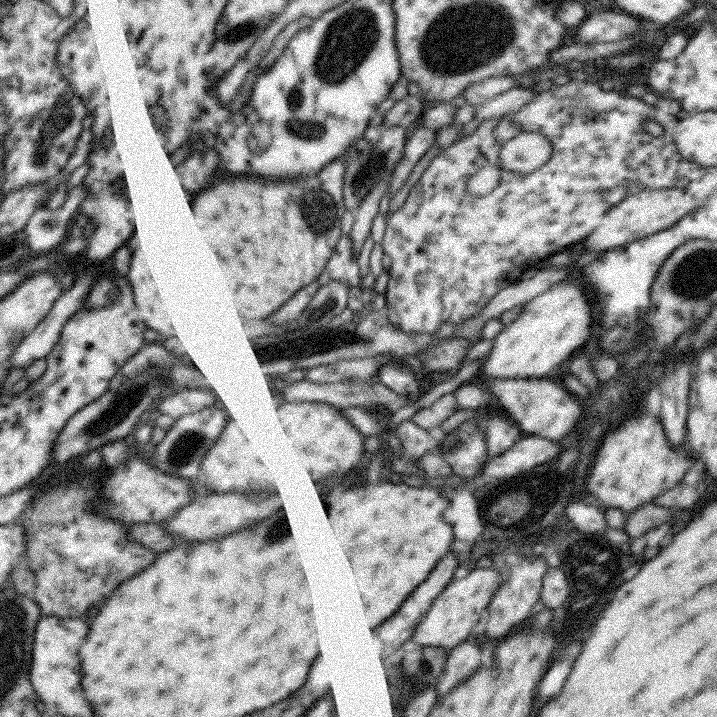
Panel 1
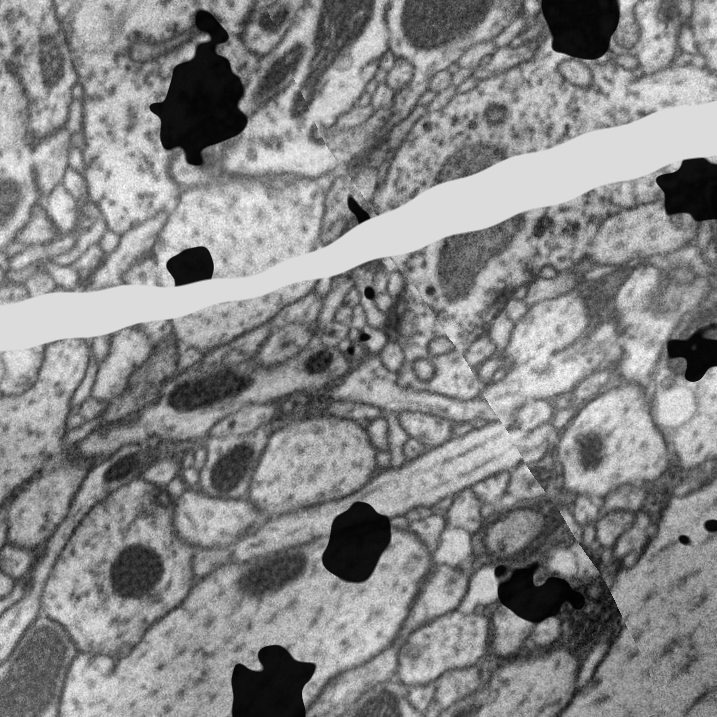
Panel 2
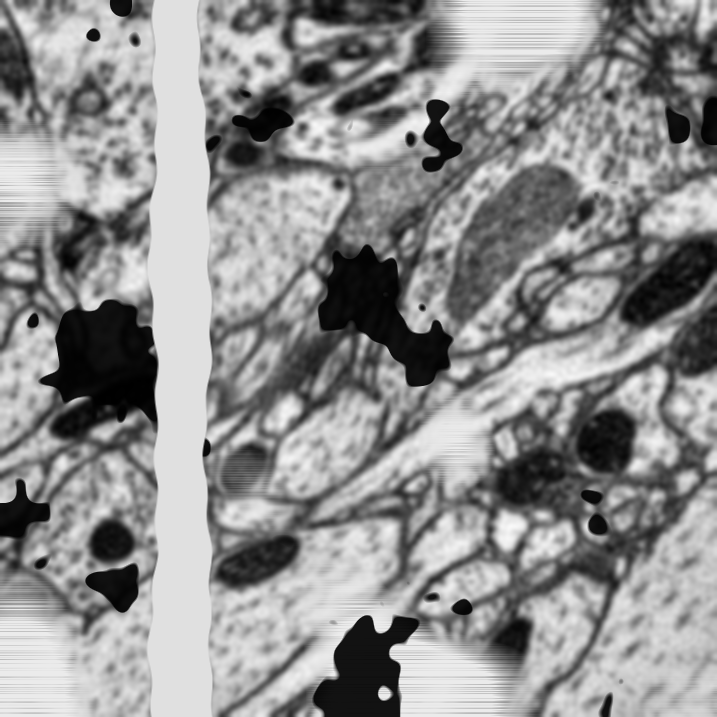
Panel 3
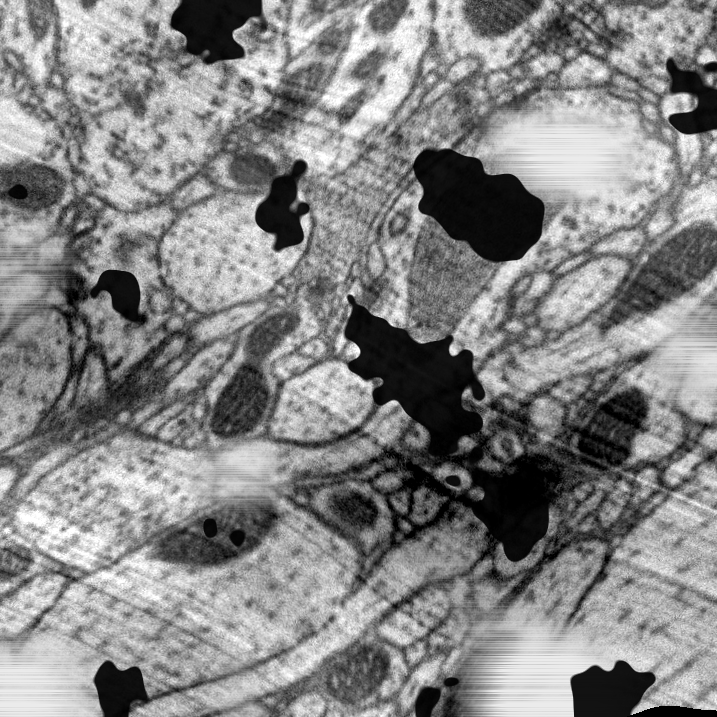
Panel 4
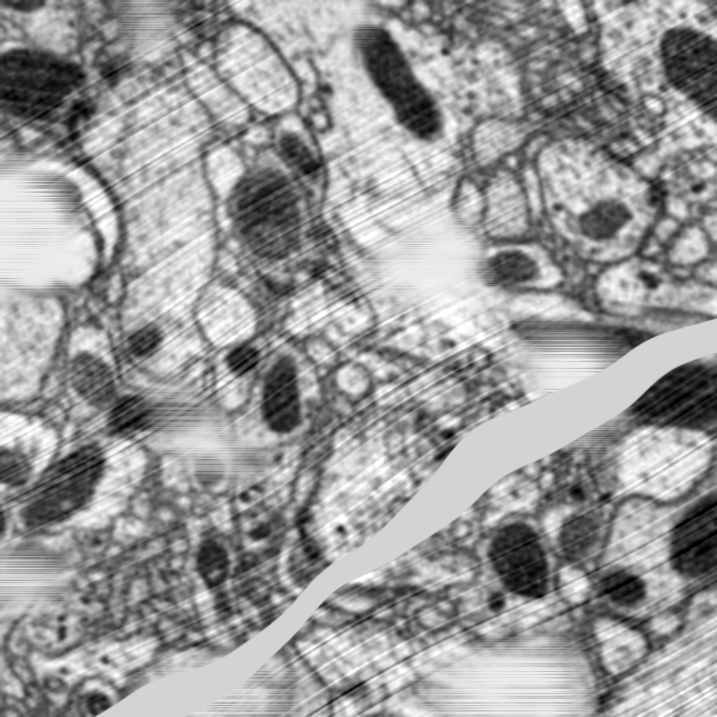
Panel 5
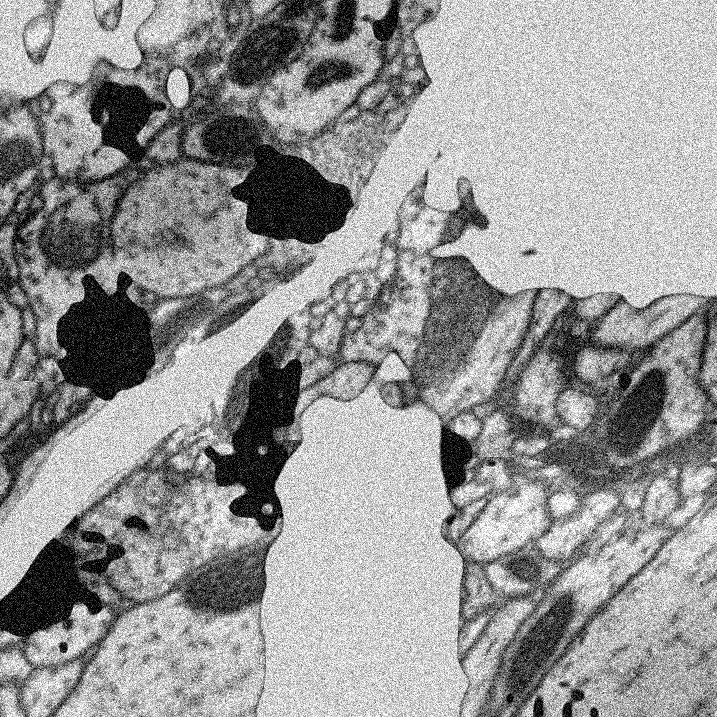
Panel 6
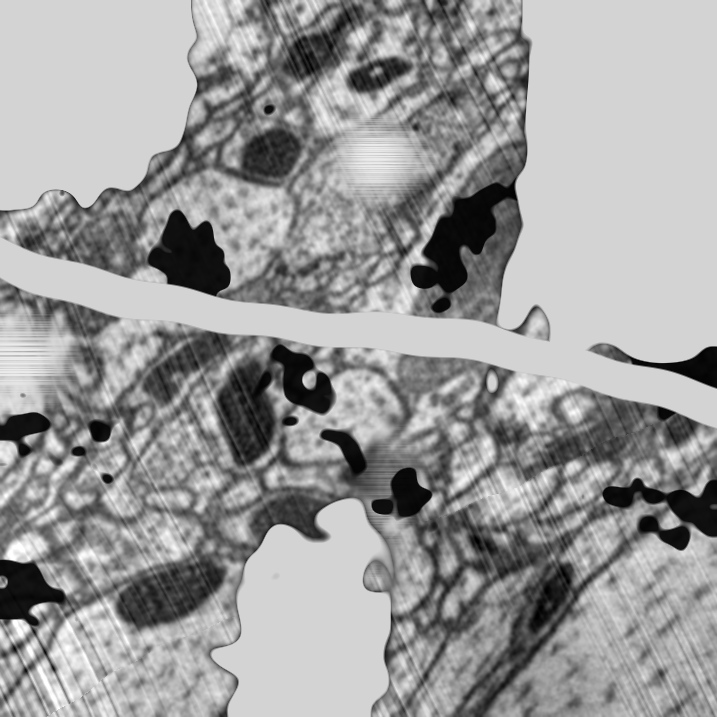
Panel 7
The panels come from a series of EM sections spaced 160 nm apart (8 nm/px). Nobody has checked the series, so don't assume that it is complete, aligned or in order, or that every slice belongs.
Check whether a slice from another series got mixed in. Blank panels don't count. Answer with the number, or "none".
5

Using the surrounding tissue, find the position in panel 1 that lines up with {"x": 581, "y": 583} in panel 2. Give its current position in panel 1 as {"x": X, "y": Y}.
{"x": 587, "y": 535}

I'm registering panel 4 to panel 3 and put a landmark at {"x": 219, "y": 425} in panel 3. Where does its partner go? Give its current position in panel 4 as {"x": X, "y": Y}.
{"x": 200, "y": 381}

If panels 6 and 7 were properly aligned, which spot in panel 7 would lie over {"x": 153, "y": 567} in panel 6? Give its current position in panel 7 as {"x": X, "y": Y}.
{"x": 96, "y": 576}

